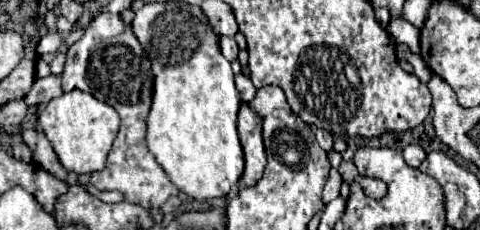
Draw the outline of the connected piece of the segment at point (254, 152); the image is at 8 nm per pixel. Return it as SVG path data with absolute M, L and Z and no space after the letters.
M242 103L238 113L238 135L244 149L244 159L246 159L246 169L240 179L240 185L250 187L262 177L262 171L266 167L266 151L262 141L260 115L256 115L248 103Z

